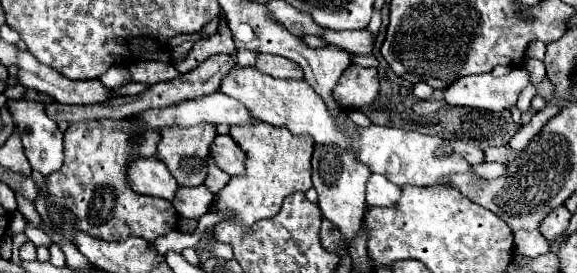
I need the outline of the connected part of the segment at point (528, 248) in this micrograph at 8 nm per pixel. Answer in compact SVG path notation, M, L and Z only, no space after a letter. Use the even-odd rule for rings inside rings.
M519 231L515 233L515 251L527 257L539 257L549 251L549 243L543 241L539 231Z

